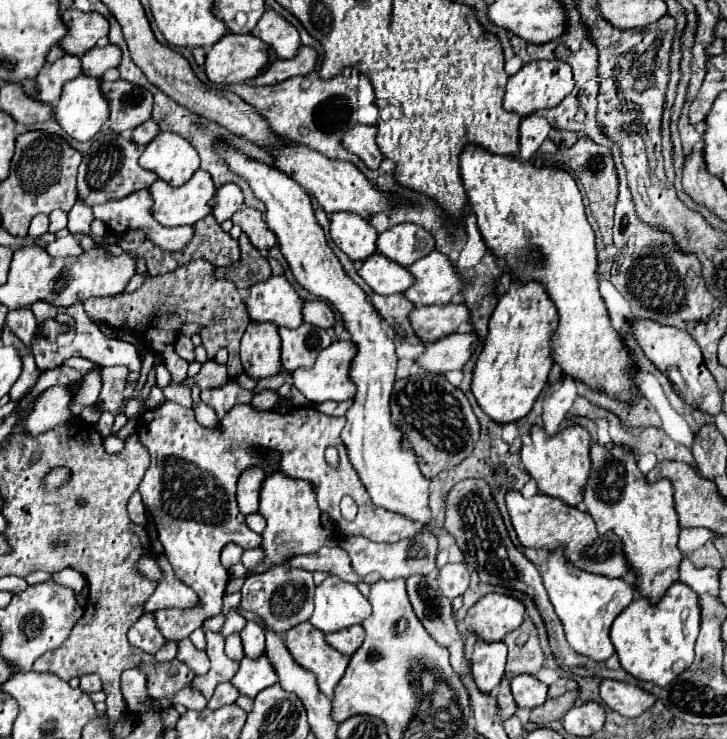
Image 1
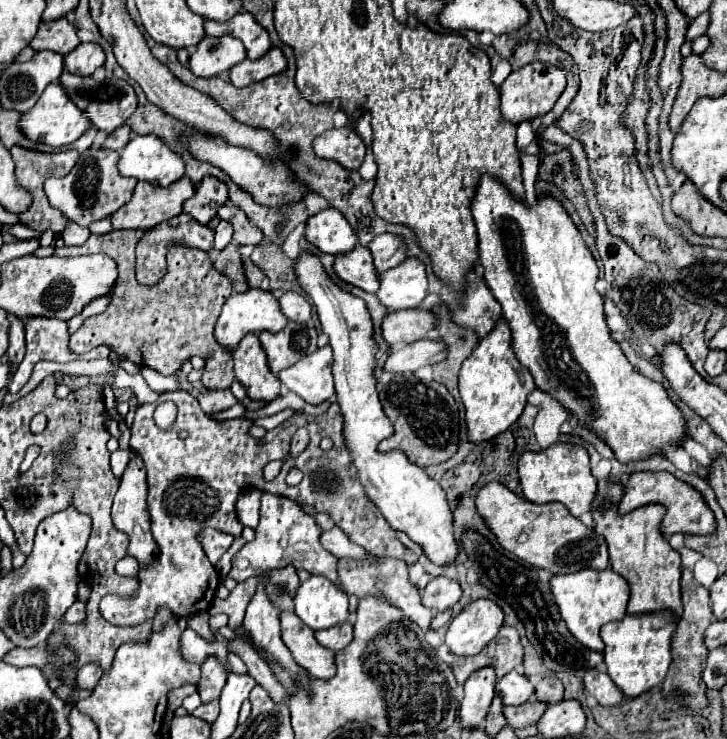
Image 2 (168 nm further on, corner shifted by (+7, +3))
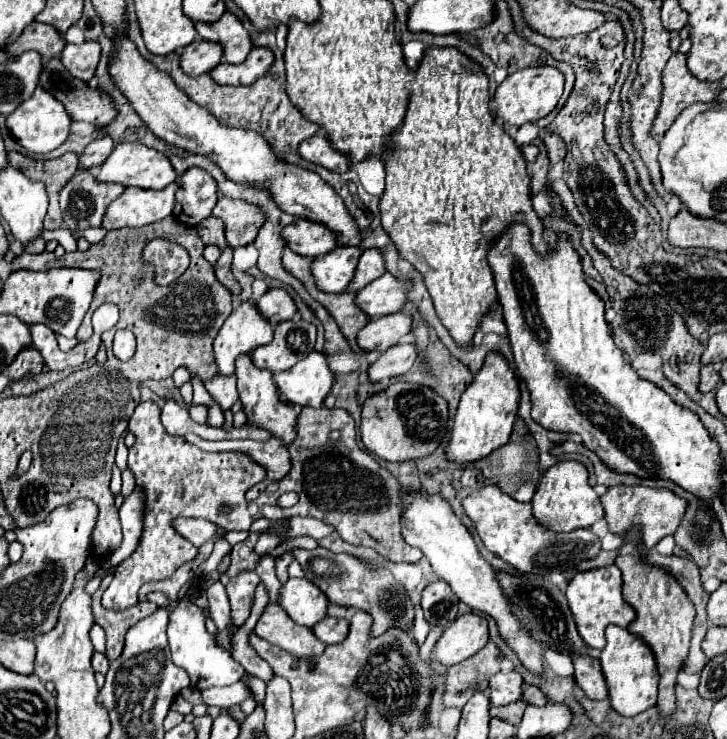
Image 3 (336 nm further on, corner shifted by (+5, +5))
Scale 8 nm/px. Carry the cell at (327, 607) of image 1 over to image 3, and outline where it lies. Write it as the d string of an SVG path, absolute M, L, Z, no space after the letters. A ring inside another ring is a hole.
M288 579L280 593L278 605L288 613L288 617L304 627L314 627L322 617L326 617L326 595L306 579Z

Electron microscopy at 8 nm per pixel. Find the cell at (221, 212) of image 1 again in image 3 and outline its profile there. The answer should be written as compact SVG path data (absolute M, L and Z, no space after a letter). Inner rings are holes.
M190 167L176 179L176 183L180 189L176 191L174 217L192 227L210 217L218 199L212 175L200 167Z

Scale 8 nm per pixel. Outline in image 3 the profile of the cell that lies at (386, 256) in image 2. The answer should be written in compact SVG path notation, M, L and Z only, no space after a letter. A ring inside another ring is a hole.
M366 249L358 261L354 279L350 281L350 285L344 289L344 293L356 293L362 287L366 287L370 281L378 279L382 273L386 271L384 267L384 259L382 253L378 249Z

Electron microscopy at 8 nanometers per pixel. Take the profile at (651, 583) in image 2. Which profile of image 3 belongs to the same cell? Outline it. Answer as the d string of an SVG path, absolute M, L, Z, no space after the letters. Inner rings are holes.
M638 529L630 531L624 537L624 541L626 543L620 549L616 565L622 571L624 599L636 611L636 621L630 623L628 631L634 633L638 639L642 639L656 657L656 665L658 665L658 673L660 673L656 707L662 717L668 717L676 711L676 695L674 695L676 675L682 671L682 665L688 657L690 639L692 639L692 621L694 621L696 613L694 613L694 605L690 605L690 599L686 597L684 589L678 585L678 581L674 577L670 577L664 569L650 567L648 563L642 561L640 553L636 549L636 541L640 541Z

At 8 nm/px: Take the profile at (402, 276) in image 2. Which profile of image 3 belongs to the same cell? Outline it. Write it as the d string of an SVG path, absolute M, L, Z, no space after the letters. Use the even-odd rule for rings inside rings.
M384 273L370 285L356 293L356 305L370 317L384 317L402 311L410 283L398 281L394 275Z

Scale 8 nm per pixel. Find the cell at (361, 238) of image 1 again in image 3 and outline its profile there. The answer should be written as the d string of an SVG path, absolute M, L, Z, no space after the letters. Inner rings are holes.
M296 219L282 229L280 237L294 253L304 257L324 255L338 245L330 229L326 229L322 223L314 223L308 219Z

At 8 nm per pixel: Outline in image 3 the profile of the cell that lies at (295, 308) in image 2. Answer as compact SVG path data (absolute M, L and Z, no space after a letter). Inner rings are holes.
M268 289L258 301L254 301L258 313L272 325L296 315L296 305L284 289Z

